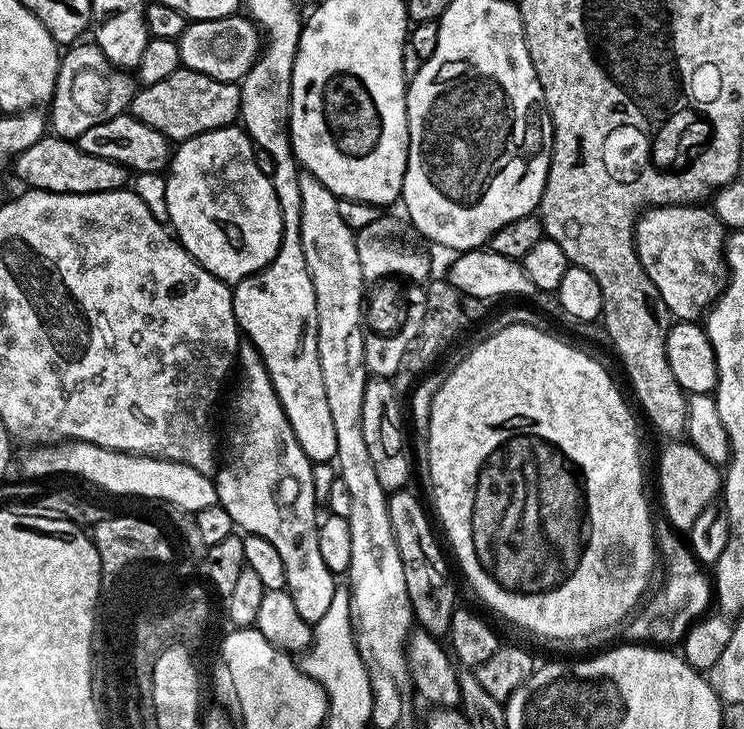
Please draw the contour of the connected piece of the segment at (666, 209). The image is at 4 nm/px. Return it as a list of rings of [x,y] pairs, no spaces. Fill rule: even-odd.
[[[661,204],[636,217],[636,253],[669,313],[680,322],[696,322],[707,313],[726,283],[726,261],[723,247],[726,226],[711,207],[696,204]]]

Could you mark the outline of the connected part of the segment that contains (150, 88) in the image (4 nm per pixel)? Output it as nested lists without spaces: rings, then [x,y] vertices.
[[[181,66],[162,82],[145,84],[132,98],[131,115],[154,126],[169,141],[189,140],[215,128],[229,127],[240,114],[240,86],[230,80],[215,80]]]

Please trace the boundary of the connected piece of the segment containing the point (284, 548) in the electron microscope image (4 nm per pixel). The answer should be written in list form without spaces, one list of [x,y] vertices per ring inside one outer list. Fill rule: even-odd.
[[[241,343],[238,353],[238,372],[240,368],[240,389],[236,392],[236,413],[232,416],[232,432],[236,441],[232,444],[232,456],[223,457],[222,463],[214,473],[216,499],[230,514],[233,525],[245,533],[261,536],[282,554],[286,566],[286,591],[292,596],[298,614],[315,622],[326,614],[338,587],[337,577],[322,562],[318,551],[318,515],[316,516],[316,484],[312,481],[314,465],[307,454],[298,446],[294,430],[278,402],[278,394],[270,382],[270,374],[253,344]]]

